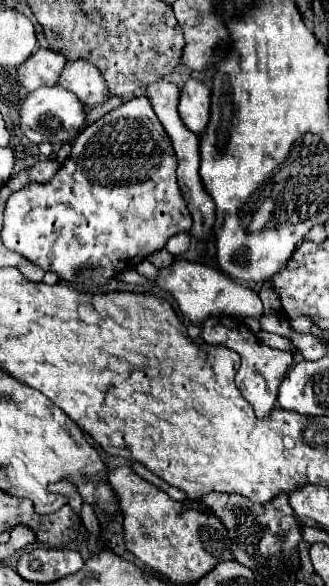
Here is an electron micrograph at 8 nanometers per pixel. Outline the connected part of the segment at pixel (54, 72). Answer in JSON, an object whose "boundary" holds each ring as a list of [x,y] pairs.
{"boundary":[[[39,48],[35,54],[31,54],[31,58],[27,58],[19,66],[17,78],[29,92],[41,86],[55,86],[65,64],[67,60],[63,54]]]}

